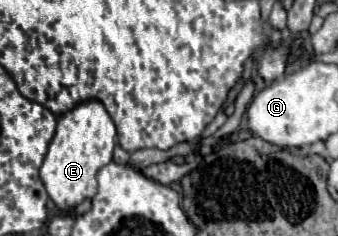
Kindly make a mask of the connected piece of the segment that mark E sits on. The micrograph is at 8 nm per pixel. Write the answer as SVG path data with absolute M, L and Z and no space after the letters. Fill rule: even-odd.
M99 101L79 103L75 109L61 115L57 133L49 143L47 157L41 165L41 181L47 189L47 195L61 211L71 211L83 199L89 199L97 193L97 171L111 161L113 147L115 125Z

